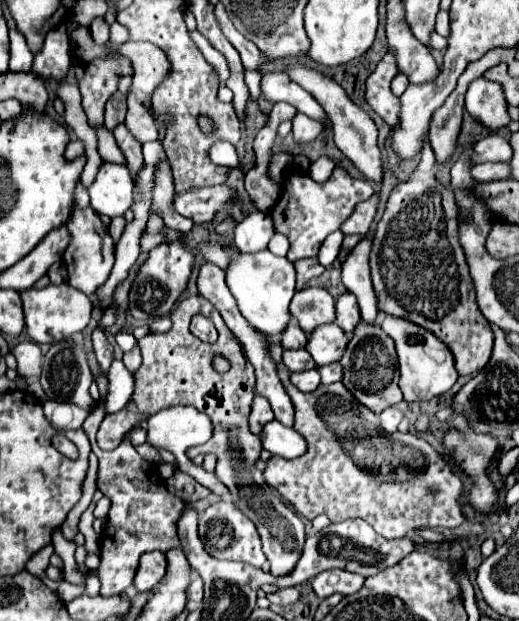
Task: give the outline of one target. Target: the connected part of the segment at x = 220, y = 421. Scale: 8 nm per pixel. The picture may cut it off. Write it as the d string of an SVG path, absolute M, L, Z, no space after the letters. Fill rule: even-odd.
M201 295L183 299L173 311L171 311L171 329L167 333L149 333L143 339L139 339L143 363L133 373L135 391L129 399L129 403L113 413L105 415L99 431L97 431L97 443L103 451L112 451L121 443L123 436L133 427L140 425L153 413L173 407L173 405L193 405L201 413L209 415L213 421L213 439L209 443L203 443L199 447L187 449L187 457L193 459L193 455L199 453L215 453L217 455L217 479L227 485L233 503L255 523L261 541L263 551L271 563L271 575L283 577L291 573L301 559L303 543L305 543L305 527L303 521L281 501L277 493L271 491L269 485L265 485L261 473L253 467L259 459L261 441L255 433L249 429L249 409L255 395L255 375L253 365L249 365L241 343L223 323L221 315L209 301L203 301ZM195 313L207 313L207 317L219 327L219 339L213 345L203 343L189 331L189 321ZM213 353L221 353L231 361L231 369L221 375L211 369L211 357Z

